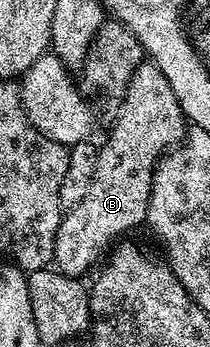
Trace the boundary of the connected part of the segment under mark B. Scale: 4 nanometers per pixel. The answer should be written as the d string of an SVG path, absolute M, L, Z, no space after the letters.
M143 62L134 70L120 100L121 113L105 145L102 143L98 147L95 178L91 178L87 195L83 202L68 209L61 217L53 264L65 276L84 277L84 272L106 255L109 240L116 241L121 238L116 236L146 223L157 161L166 149L185 139L187 121L184 110L179 106L179 98L175 98L175 90L171 90L171 82L167 82L151 62Z

